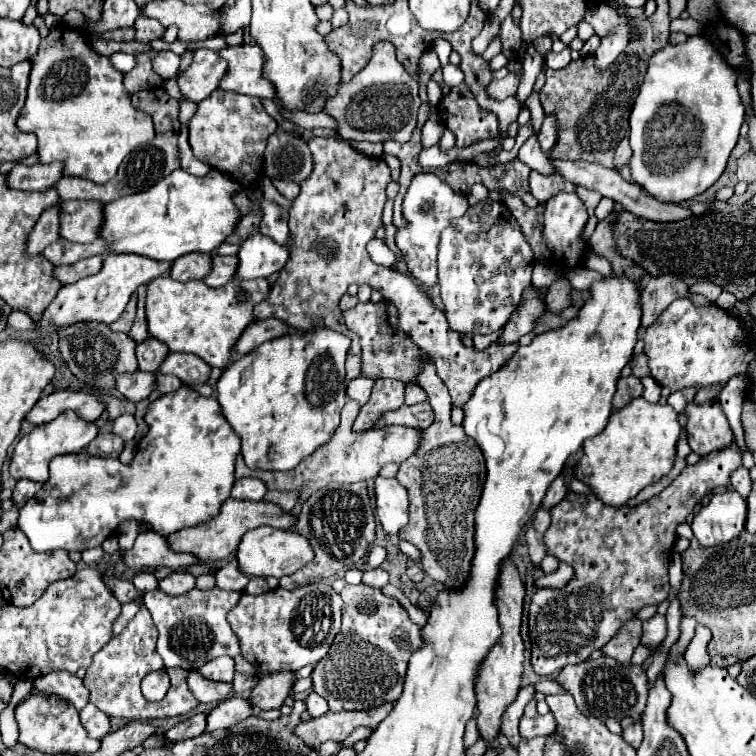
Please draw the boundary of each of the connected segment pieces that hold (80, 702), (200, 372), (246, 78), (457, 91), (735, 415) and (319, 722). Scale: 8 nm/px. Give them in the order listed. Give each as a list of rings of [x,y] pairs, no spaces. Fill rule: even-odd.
[[[48,673],[40,679],[34,681],[34,689],[38,693],[48,693],[48,695],[58,695],[66,701],[70,701],[78,711],[86,707],[88,703],[88,689],[84,687],[82,679],[78,679],[72,673]]]
[[[170,353],[160,365],[160,373],[176,375],[182,383],[196,387],[208,381],[210,365],[192,353]]]
[[[238,45],[222,49],[220,55],[228,61],[228,75],[220,81],[222,89],[230,89],[244,95],[254,95],[260,99],[276,99],[276,87],[262,75],[264,71],[264,51],[260,45]]]
[[[464,83],[454,87],[450,95],[442,97],[440,113],[446,127],[454,133],[457,147],[468,147],[480,140],[498,136],[498,117],[484,111]],[[480,132],[488,137],[483,137]]]
[[[736,375],[726,383],[726,389],[718,397],[718,401],[724,407],[724,413],[730,421],[734,440],[741,450],[742,444],[746,443],[744,431],[742,431],[742,425],[740,425],[740,413],[742,413],[742,401],[744,401],[748,391],[750,391],[750,379],[746,375]]]
[[[384,703],[380,707],[368,709],[368,711],[340,711],[312,719],[308,723],[300,723],[296,727],[296,733],[310,745],[320,747],[324,741],[344,741],[356,727],[364,725],[374,729],[380,721],[386,719],[386,715],[392,711],[392,703]]]

